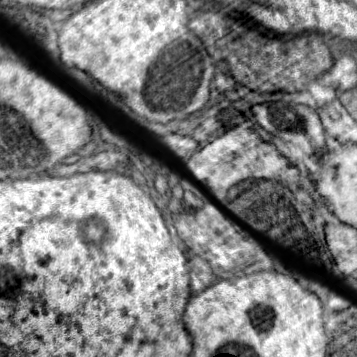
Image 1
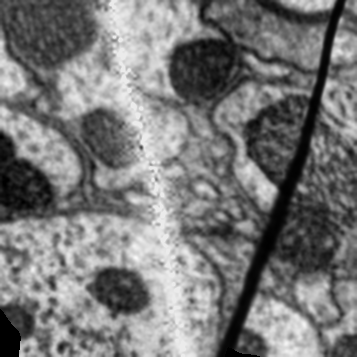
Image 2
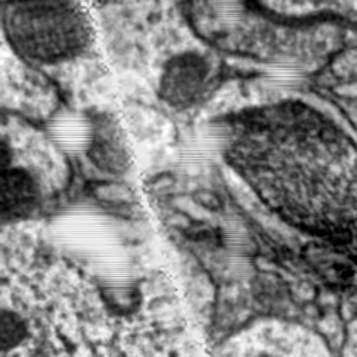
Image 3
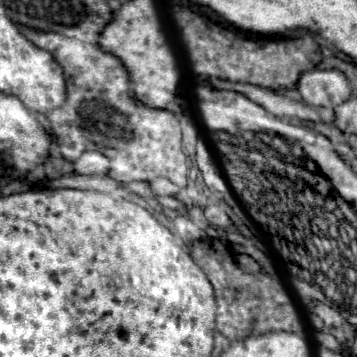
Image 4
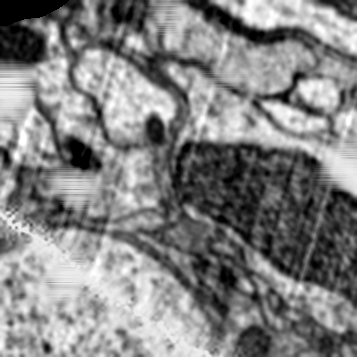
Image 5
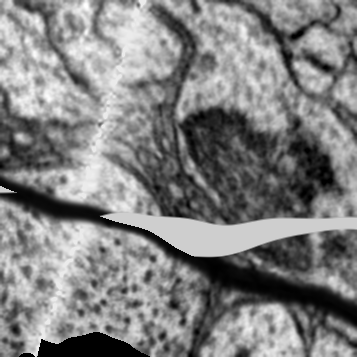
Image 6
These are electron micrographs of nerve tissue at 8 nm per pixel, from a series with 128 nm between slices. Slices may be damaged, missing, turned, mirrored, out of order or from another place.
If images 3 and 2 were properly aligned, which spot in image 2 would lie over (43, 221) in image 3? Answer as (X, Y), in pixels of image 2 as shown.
(45, 215)

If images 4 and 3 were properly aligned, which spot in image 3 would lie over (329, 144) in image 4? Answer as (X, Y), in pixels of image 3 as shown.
(355, 119)

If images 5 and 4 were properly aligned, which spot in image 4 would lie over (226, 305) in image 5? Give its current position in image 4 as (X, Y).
(234, 280)

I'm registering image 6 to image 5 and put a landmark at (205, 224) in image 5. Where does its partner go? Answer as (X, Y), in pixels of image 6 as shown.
(196, 180)

